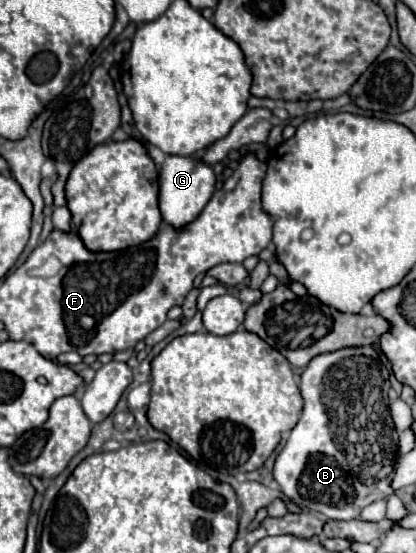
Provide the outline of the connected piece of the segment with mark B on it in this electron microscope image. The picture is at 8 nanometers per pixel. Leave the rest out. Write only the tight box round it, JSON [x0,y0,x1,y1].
[274,346,398,520]

